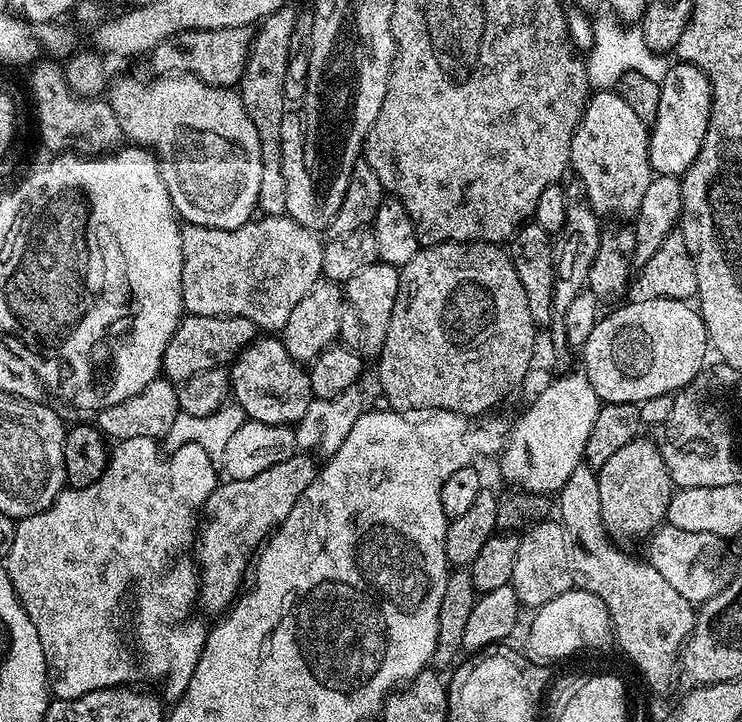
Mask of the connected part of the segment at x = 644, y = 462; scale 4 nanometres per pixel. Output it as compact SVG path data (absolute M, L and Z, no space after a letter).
M655 439L631 440L598 470L598 498L604 527L613 537L647 538L665 523L674 485Z

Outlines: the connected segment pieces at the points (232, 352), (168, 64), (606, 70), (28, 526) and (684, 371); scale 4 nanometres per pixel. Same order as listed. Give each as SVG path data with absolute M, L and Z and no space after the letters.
M185 315L164 351L163 375L173 382L179 382L202 370L231 365L240 351L257 336L257 326L250 322L250 318Z
M231 28L230 30L187 29L180 33L178 42L175 39L166 40L157 48L152 49L150 59L152 59L152 68L156 71L153 73L196 76L202 82L213 84L215 88L232 88L239 85L244 73L253 35L252 28Z
M608 10L601 11L597 16L600 17L595 17L592 20L594 42L586 52L588 82L593 89L615 89L616 84L622 78L622 74L630 74L631 72L643 74L645 78L650 78L654 82L660 82L666 78L670 67L669 61L661 53L650 50L650 46L646 46L639 27L629 26L619 16Z
M130 438L113 443L108 453L108 465L102 478L98 478L98 482L85 488L65 487L64 491L56 495L47 510L33 516L25 516L16 524L14 542L6 557L8 577L18 594L20 605L26 610L30 622L34 622L34 630L38 630L38 638L42 642L42 654L49 667L50 692L57 700L82 698L94 690L107 688L152 686L148 684L156 684L168 676L168 681L164 684L164 692L169 696L169 701L175 702L190 686L194 666L198 666L198 658L202 658L204 643L208 641L209 625L192 616L192 607L197 607L200 594L200 573L197 565L193 561L191 564L184 555L197 543L198 517L201 515L204 503L208 501L217 486L218 468L210 458L210 454L197 444L171 449L167 453L168 457L164 457L163 454L165 455L161 445L150 438Z
M645 297L624 304L610 314L605 313L597 320L580 349L583 375L598 394L601 403L638 406L654 397L674 394L691 384L693 378L705 367L704 360L710 345L705 322L699 311L685 300Z

